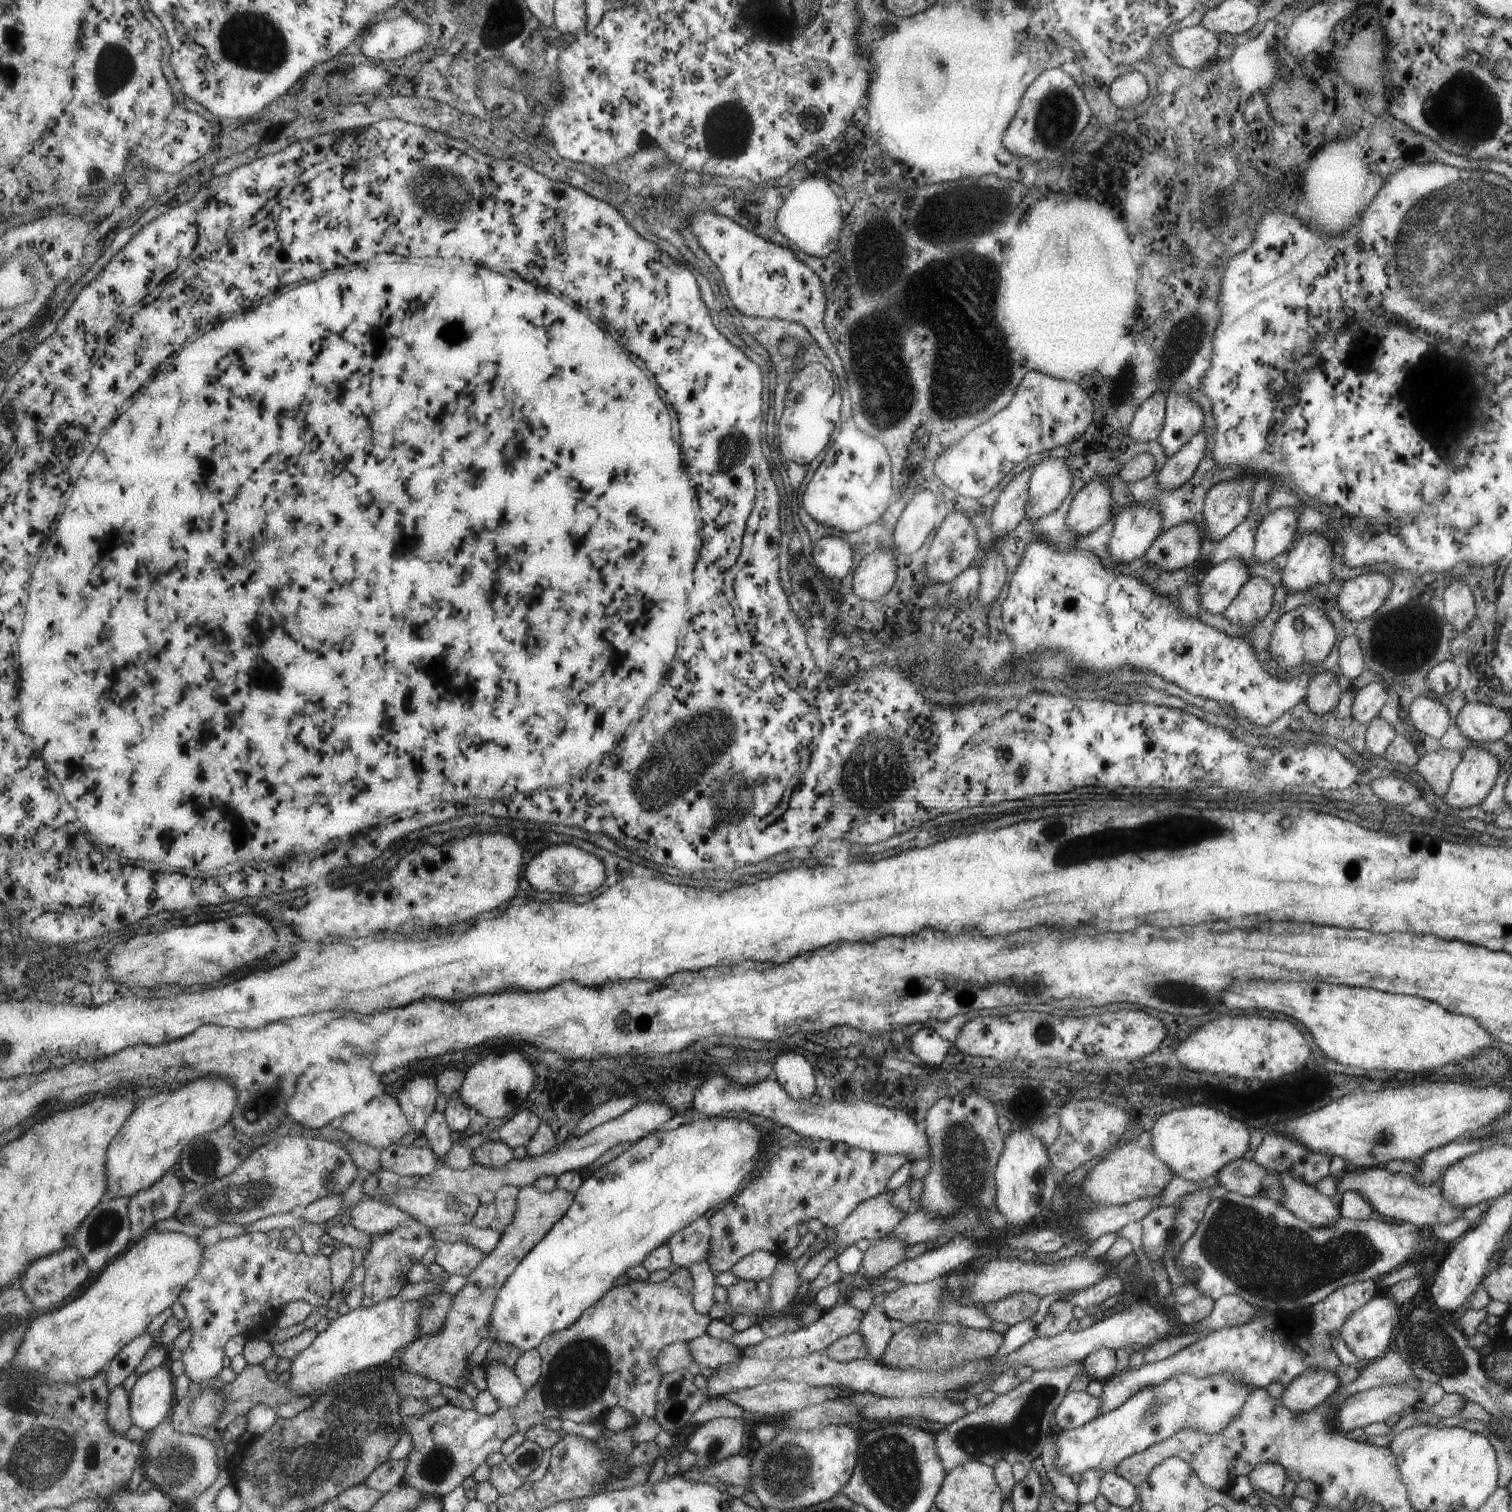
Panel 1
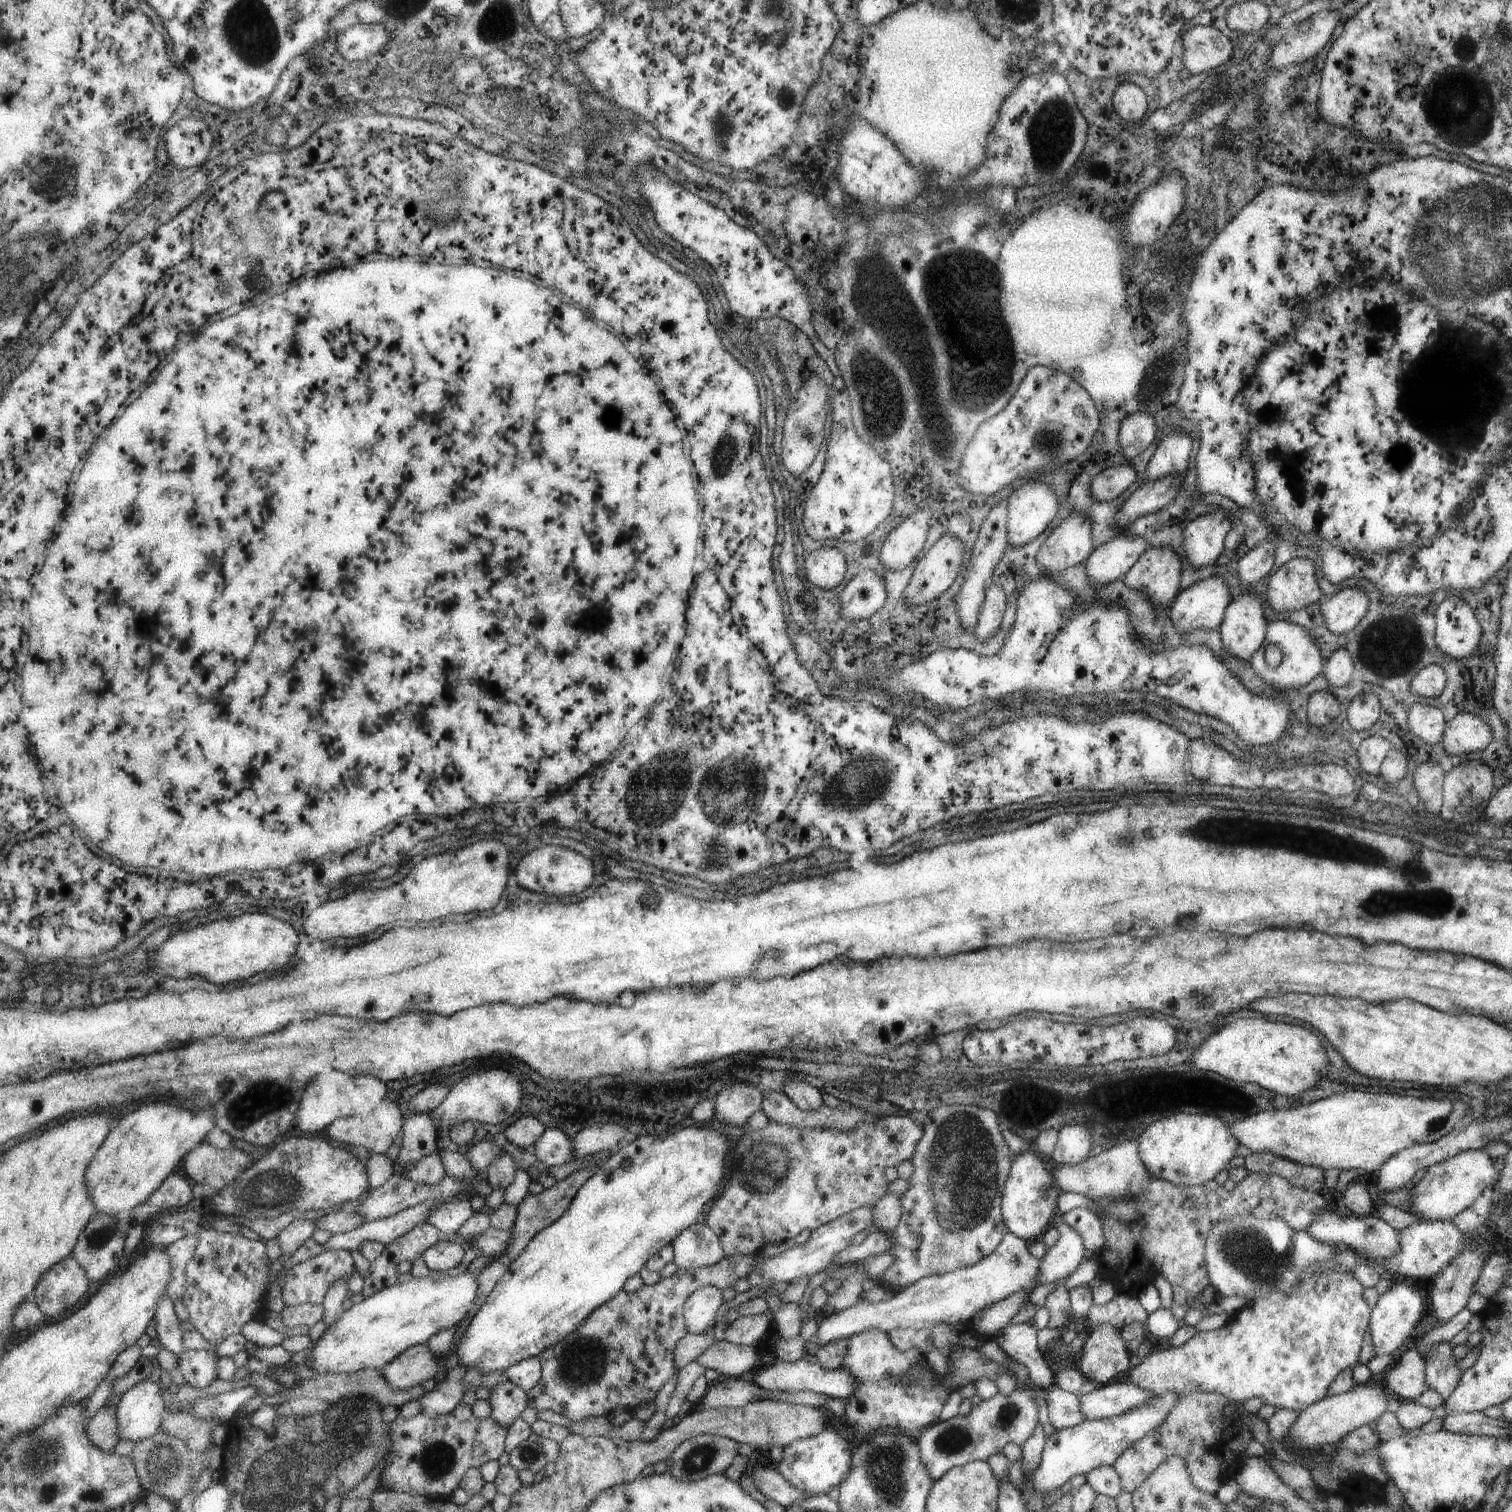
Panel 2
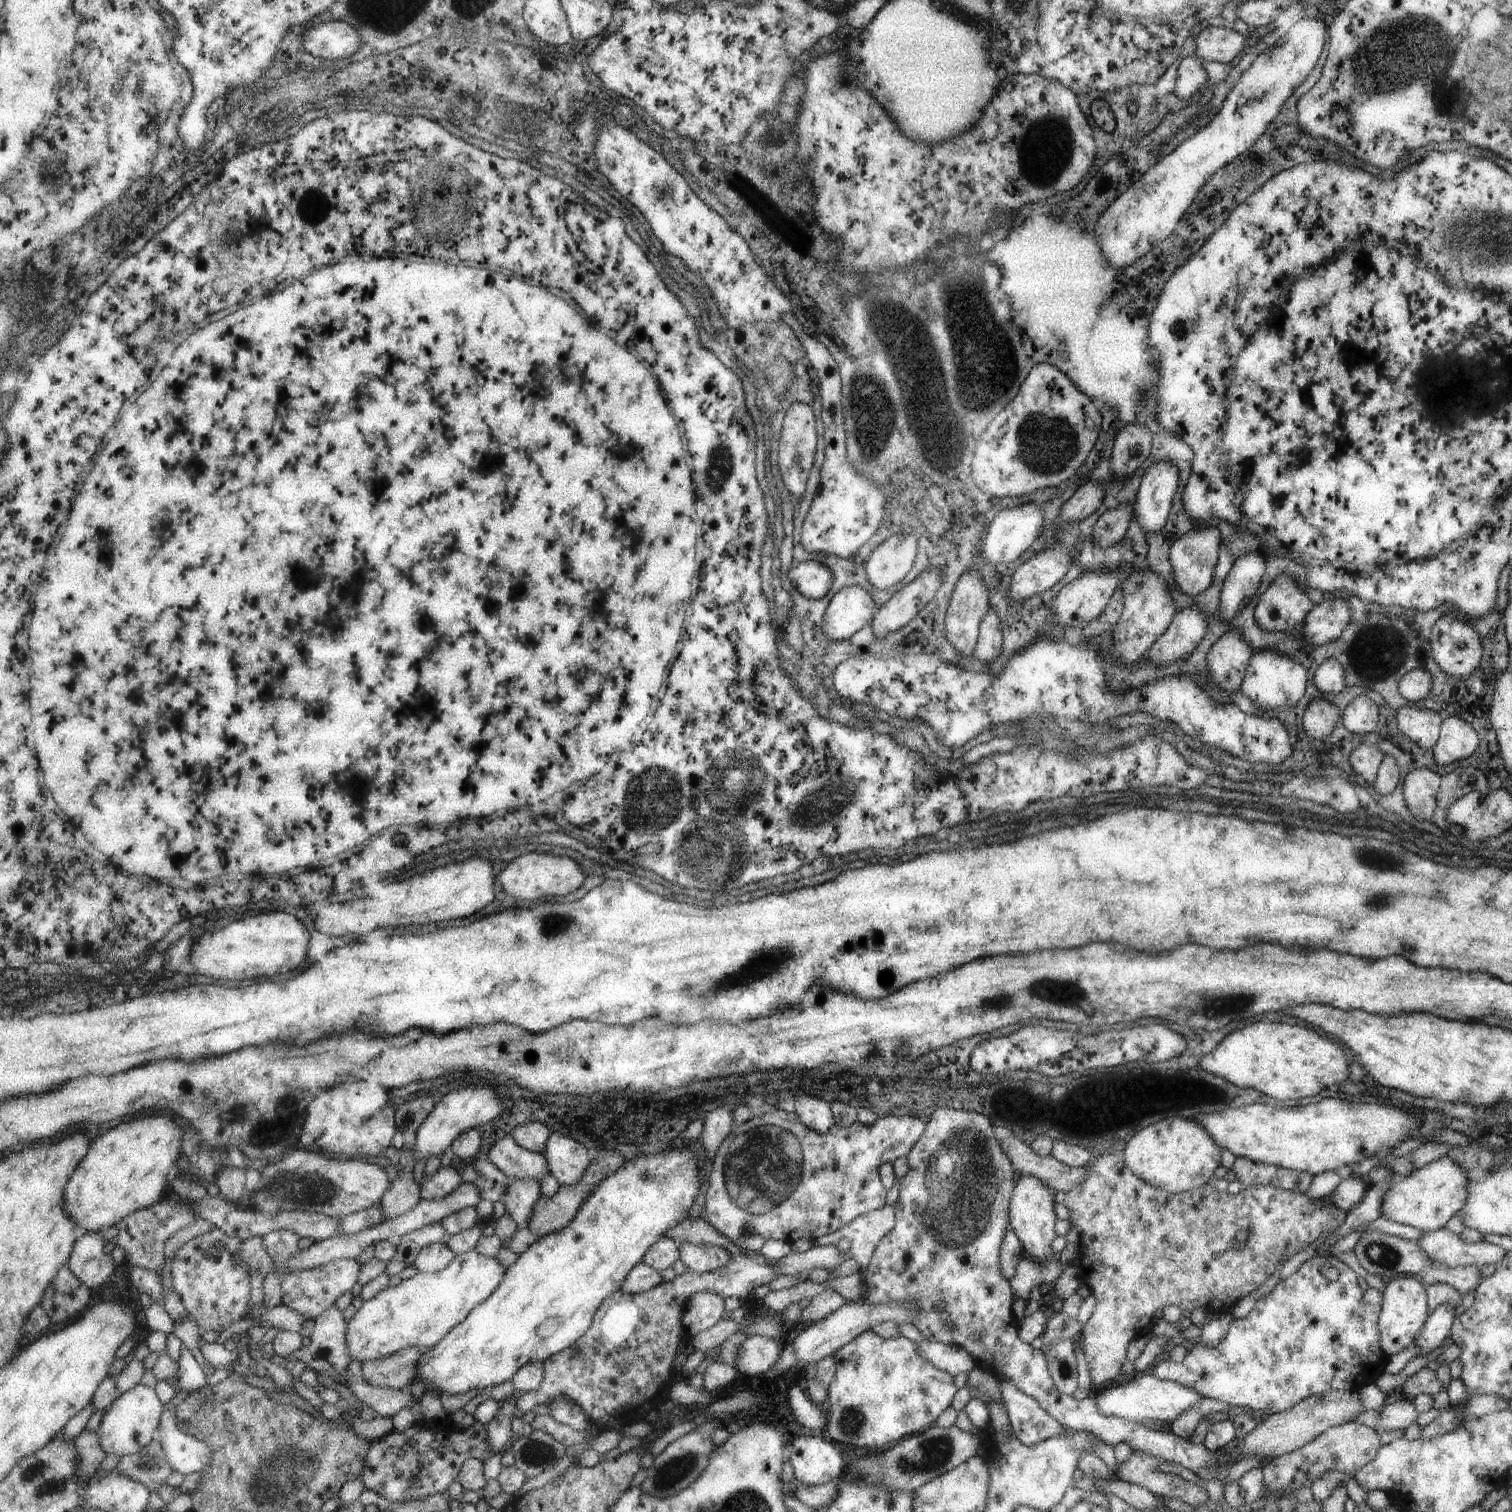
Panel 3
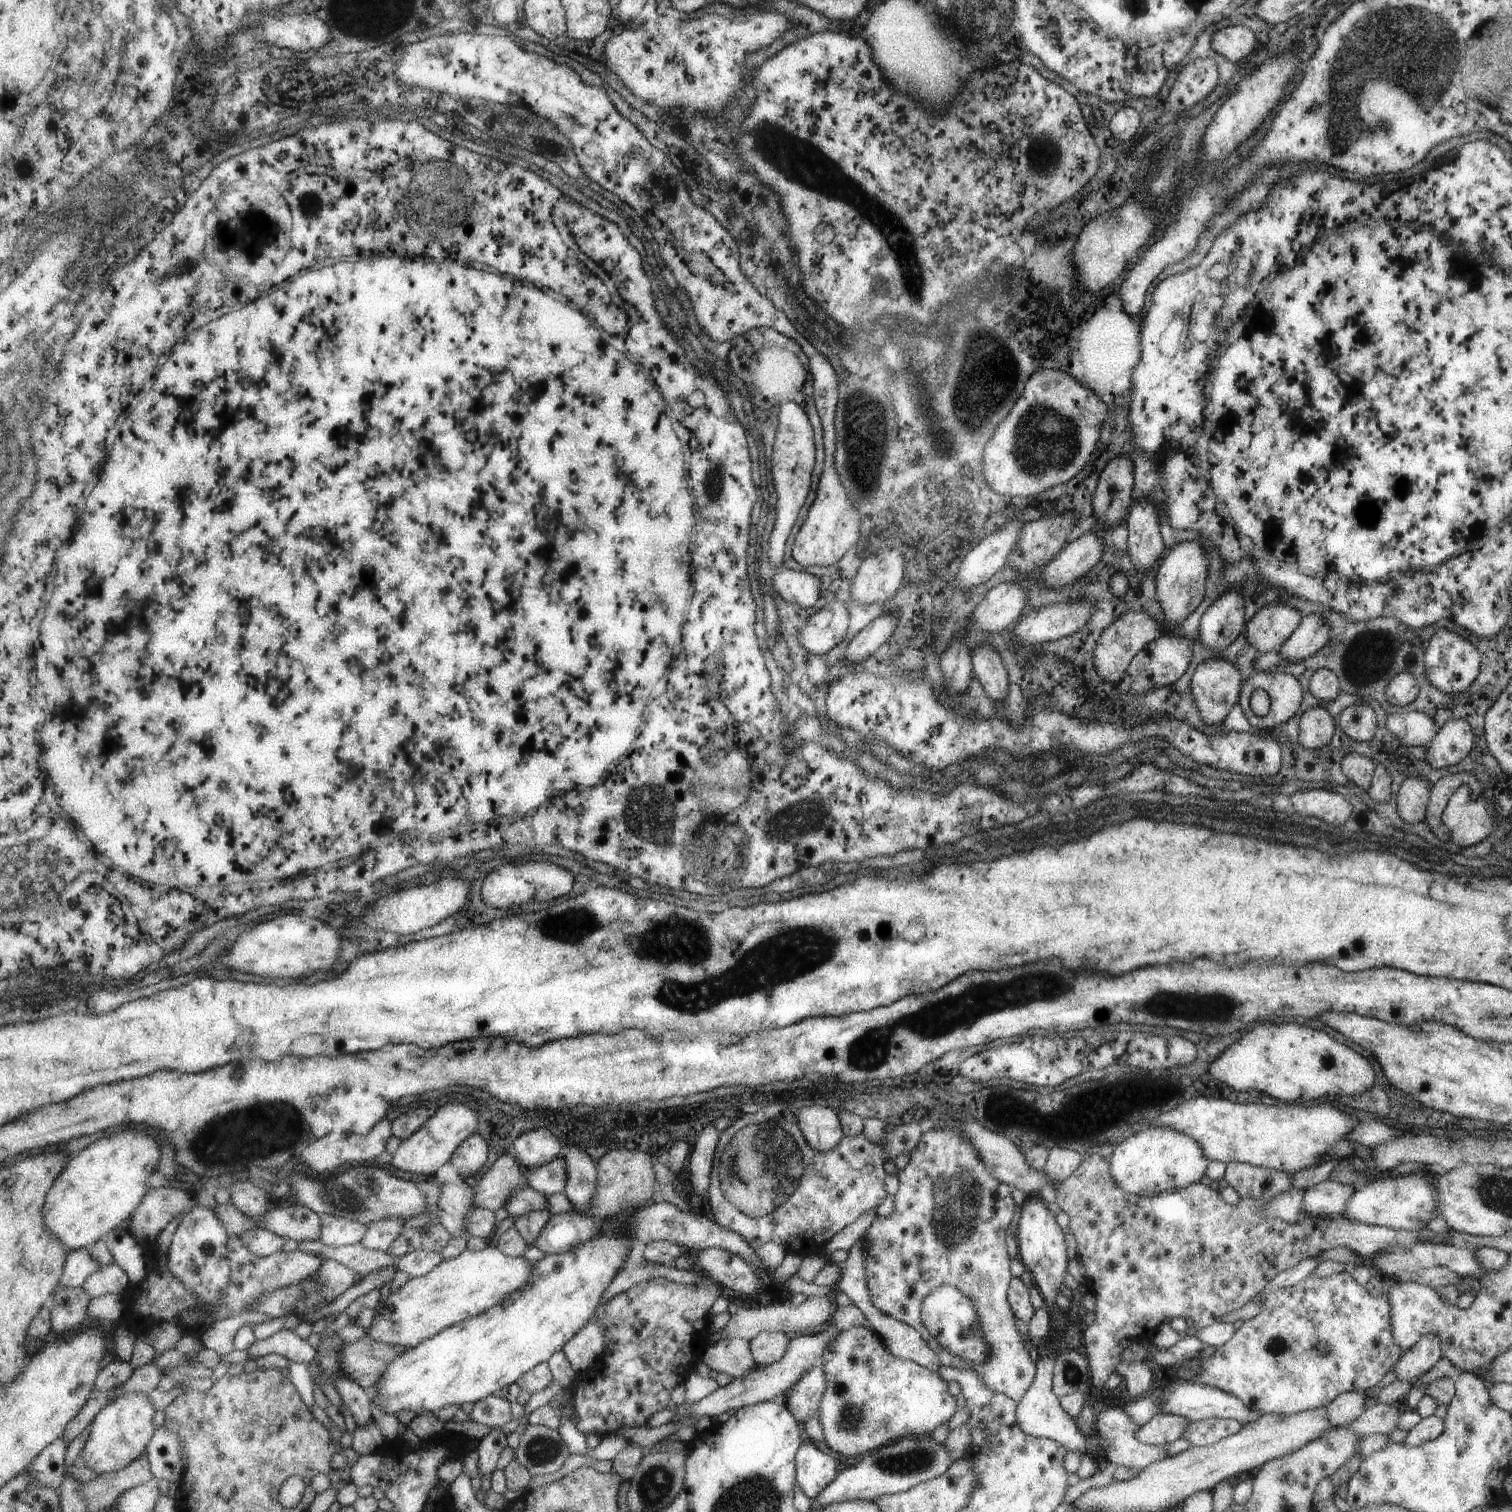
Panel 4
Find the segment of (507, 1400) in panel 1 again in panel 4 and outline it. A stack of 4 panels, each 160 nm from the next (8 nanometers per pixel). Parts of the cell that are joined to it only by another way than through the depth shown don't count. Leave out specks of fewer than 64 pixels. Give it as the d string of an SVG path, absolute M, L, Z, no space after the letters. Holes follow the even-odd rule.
M495 1427L481 1439L478 1444L480 1454L480 1473L472 1478L474 1490L481 1488L481 1480L483 1476L492 1475L497 1468L497 1460L503 1452L505 1446L509 1446L507 1442L507 1433L503 1432L501 1427Z

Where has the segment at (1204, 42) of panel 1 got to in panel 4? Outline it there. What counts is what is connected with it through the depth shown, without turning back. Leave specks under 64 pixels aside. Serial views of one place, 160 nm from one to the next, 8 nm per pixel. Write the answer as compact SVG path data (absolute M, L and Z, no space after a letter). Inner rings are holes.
M1231 25L1217 30L1211 36L1210 46L1213 46L1219 58L1240 64L1253 49L1254 42L1254 33L1250 29L1241 25Z

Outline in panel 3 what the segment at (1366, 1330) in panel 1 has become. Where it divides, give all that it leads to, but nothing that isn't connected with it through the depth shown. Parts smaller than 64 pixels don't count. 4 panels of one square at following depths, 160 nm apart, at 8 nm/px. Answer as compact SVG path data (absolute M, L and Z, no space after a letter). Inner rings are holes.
M1399 1275L1386 1282L1385 1288L1381 1293L1379 1304L1381 1311L1378 1316L1378 1344L1387 1356L1403 1351L1411 1344L1413 1336L1422 1328L1422 1324L1427 1320L1427 1303L1424 1285L1418 1280L1417 1276Z

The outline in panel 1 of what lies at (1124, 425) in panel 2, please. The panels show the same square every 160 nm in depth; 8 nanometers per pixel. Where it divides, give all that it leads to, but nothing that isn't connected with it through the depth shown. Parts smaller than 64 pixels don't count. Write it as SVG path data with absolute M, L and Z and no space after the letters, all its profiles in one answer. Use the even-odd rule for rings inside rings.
M1157 392L1141 404L1131 420L1129 434L1133 442L1156 441L1164 420L1166 396Z

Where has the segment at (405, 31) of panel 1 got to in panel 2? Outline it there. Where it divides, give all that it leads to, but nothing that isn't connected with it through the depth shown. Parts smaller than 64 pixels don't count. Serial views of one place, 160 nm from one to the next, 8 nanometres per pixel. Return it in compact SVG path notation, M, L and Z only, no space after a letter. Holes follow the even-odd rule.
M357 24L339 36L339 50L347 60L365 60L383 52L391 36L383 24Z

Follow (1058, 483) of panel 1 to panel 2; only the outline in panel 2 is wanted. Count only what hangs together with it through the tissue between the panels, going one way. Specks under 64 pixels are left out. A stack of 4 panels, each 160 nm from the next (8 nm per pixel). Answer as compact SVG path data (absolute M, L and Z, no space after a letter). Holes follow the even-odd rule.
M1033 478L1007 498L1005 522L1005 548L1023 546L1047 527L1057 511L1057 498L1053 490Z

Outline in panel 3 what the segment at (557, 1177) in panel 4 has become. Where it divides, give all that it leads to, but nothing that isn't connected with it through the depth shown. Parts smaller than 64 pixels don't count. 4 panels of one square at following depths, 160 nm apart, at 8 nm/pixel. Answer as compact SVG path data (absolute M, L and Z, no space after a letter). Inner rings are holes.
M511 1135L499 1139L489 1149L488 1159L508 1177L537 1179L539 1182L551 1173L543 1153L534 1153L517 1144Z

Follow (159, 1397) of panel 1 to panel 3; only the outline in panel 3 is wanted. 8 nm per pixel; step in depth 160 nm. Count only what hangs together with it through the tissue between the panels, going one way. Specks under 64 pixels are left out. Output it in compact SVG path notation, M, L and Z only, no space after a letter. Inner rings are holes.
M139 1383L123 1396L120 1396L104 1416L97 1430L105 1452L117 1454L119 1457L130 1455L145 1448L153 1439L158 1438L165 1405L159 1398L156 1387Z

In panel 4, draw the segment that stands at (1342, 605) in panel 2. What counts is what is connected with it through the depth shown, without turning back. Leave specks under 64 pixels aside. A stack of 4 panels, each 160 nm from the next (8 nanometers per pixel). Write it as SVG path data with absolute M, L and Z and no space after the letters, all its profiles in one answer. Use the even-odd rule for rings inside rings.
M1319 609L1317 612L1309 613L1301 617L1299 624L1280 646L1277 652L1280 654L1280 657L1290 661L1300 661L1315 654L1327 642L1329 638L1329 625L1323 620L1323 614L1321 614Z

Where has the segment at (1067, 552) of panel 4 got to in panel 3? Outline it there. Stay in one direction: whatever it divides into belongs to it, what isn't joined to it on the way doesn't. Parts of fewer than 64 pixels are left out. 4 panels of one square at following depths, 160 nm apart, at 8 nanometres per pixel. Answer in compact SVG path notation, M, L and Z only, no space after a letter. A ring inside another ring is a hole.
M1119 503L1112 509L1107 509L1098 518L1090 537L1100 547L1109 546L1125 534L1131 519L1133 519L1132 506Z

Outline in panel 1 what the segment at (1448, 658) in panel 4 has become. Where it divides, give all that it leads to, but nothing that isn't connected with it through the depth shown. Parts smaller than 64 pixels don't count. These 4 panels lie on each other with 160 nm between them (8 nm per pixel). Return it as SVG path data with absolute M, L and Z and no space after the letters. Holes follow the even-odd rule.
M1455 582L1443 592L1443 604L1447 604L1447 620L1455 632L1465 630L1473 618L1473 596L1465 582Z

